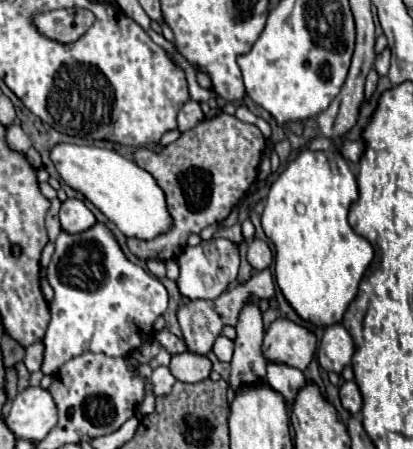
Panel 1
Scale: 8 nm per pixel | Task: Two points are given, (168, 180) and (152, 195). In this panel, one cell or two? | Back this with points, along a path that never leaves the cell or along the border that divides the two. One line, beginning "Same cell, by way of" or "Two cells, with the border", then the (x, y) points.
Two cells, with the border (171, 230), (174, 226), (174, 220), (168, 211), (164, 190), (158, 185), (155, 177), (148, 173), (147, 169), (142, 169), (133, 159)

